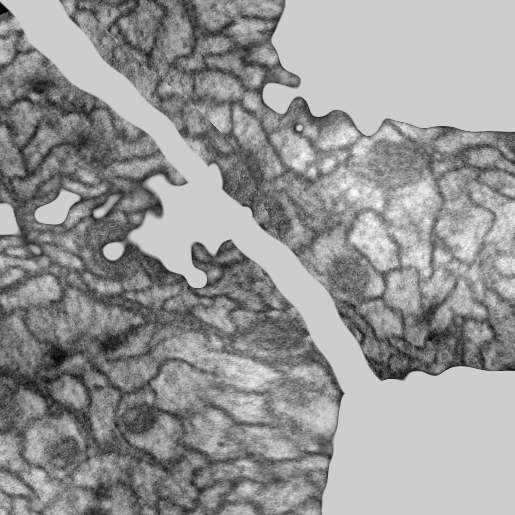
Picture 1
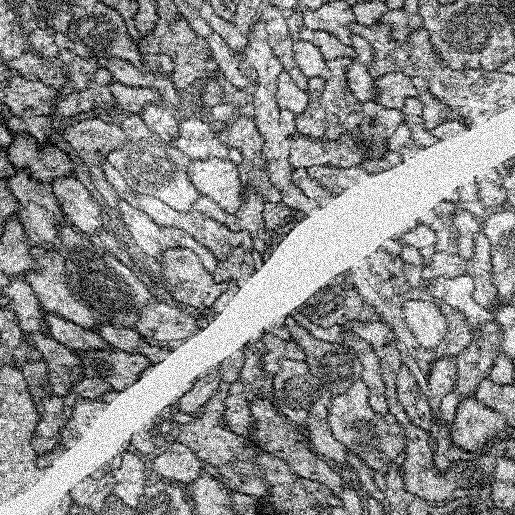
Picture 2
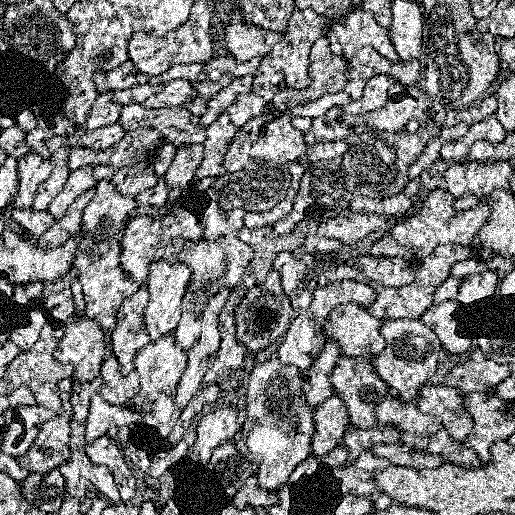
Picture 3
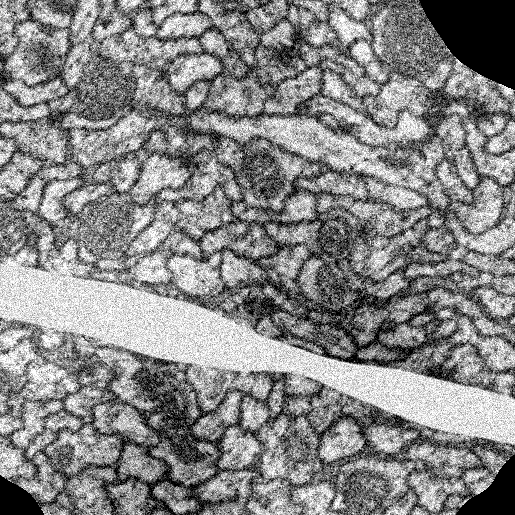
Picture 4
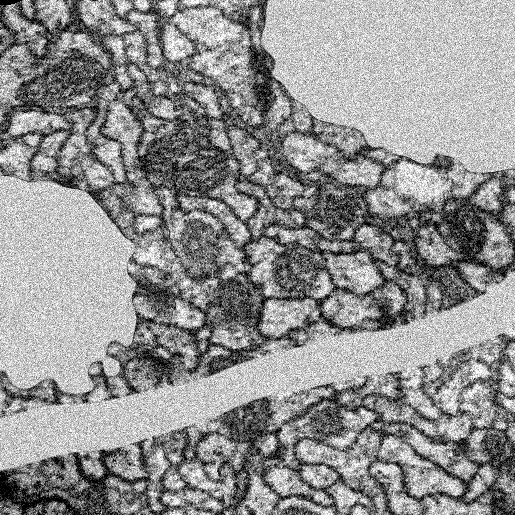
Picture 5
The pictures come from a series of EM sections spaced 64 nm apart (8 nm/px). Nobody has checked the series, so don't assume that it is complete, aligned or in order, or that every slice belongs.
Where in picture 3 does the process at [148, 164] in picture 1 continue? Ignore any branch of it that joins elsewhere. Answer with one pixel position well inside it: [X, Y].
[252, 178]

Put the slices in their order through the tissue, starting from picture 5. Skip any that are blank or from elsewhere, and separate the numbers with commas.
5, 1, 3, 2, 4

